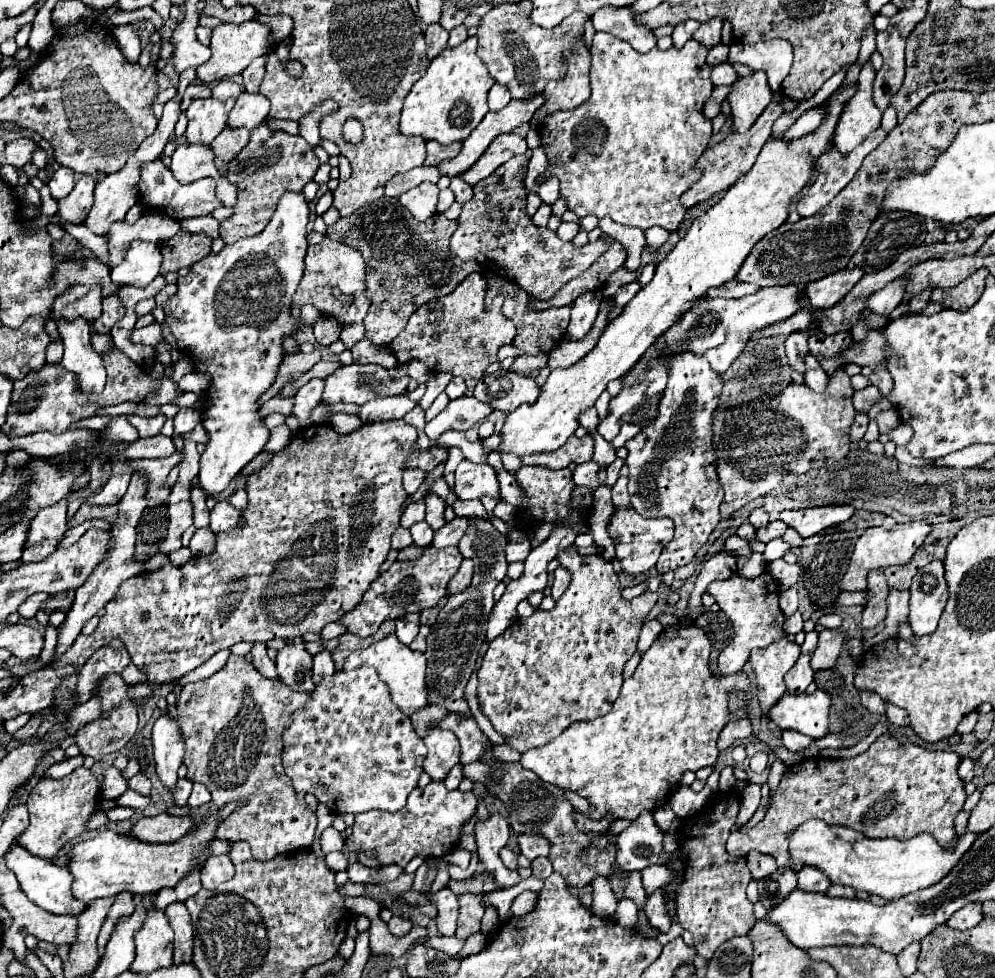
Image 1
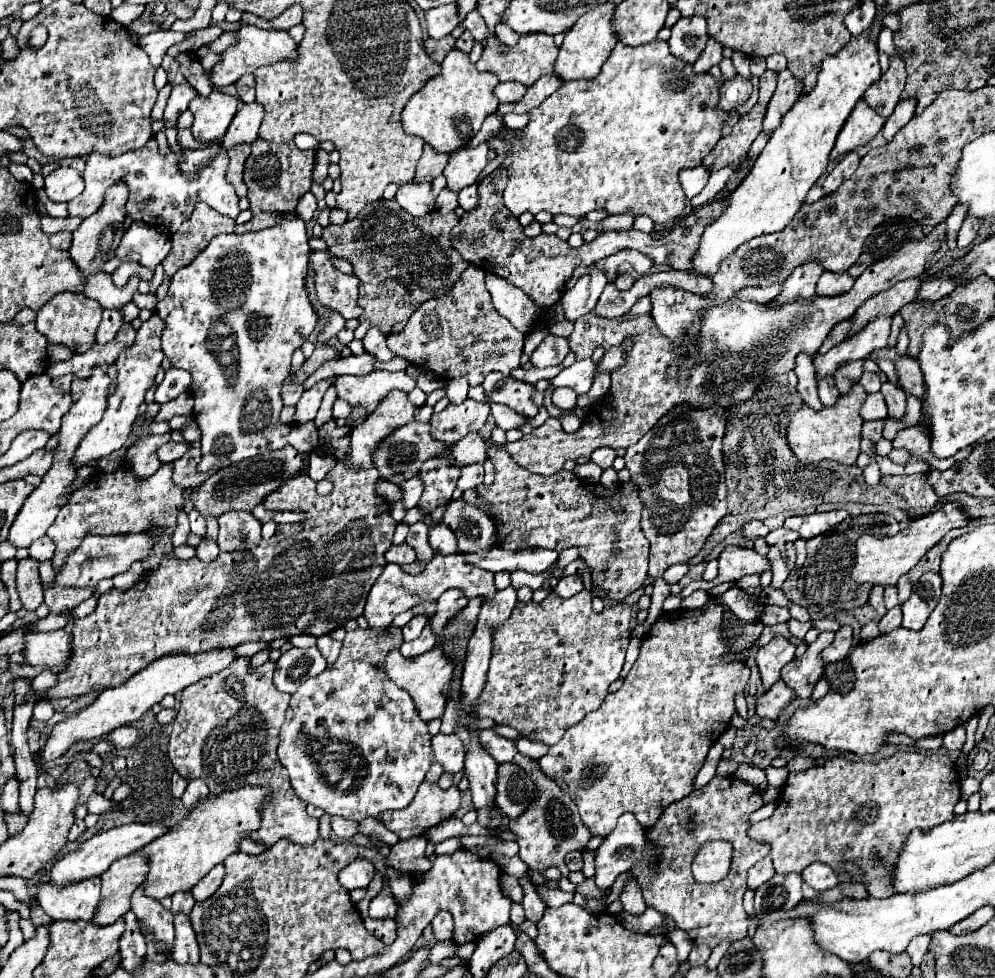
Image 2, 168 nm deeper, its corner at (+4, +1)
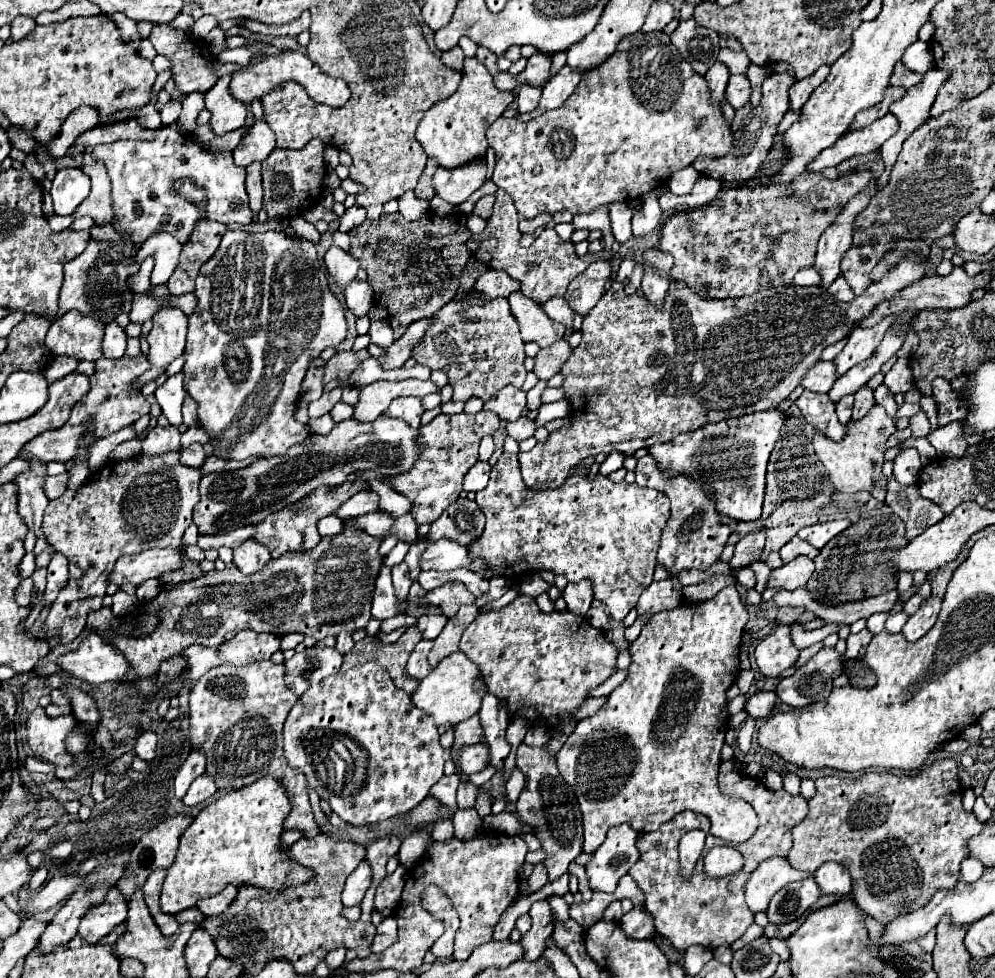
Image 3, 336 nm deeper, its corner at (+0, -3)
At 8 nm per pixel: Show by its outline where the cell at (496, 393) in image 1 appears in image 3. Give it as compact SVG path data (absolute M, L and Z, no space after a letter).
M505 386L489 402L485 402L483 408L499 414L499 418L505 422L519 420L525 410L525 392L513 386Z

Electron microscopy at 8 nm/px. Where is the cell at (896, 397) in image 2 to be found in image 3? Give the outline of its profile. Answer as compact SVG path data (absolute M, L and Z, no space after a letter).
M919 412L919 414L911 416L911 418L909 418L909 428L913 430L913 436L915 436L915 438L917 438L917 436L927 436L927 432L931 430L931 426L929 426L929 420L927 420L925 412Z

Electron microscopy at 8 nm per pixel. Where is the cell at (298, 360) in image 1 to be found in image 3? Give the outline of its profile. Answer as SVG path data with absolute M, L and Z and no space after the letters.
M353 350L351 352L337 352L329 362L325 362L323 384L327 384L329 380L347 380L349 374L357 368L357 364L363 358L369 358L367 350L361 350L361 352L353 352Z

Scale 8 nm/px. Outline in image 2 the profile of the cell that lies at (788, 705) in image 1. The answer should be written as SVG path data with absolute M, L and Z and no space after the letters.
M777 680L767 692L763 692L761 696L757 696L755 700L755 712L761 718L769 718L775 720L779 716L779 712L795 698L795 694L785 686L783 680Z

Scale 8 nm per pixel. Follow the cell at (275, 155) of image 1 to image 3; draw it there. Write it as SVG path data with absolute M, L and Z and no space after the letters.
M321 140L309 142L303 150L281 150L275 148L269 158L265 158L261 174L263 174L263 210L269 218L295 218L303 214L307 208L315 206L321 194L321 180L325 176Z

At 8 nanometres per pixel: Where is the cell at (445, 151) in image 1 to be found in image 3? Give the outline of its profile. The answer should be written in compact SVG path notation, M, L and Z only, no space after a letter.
M429 158L429 160L427 160L427 168L425 168L425 172L421 174L419 184L417 184L417 188L415 188L417 198L427 198L427 200L431 200L431 198L435 196L435 190L433 190L433 174L435 174L437 168L439 168L437 160L435 160L435 158Z

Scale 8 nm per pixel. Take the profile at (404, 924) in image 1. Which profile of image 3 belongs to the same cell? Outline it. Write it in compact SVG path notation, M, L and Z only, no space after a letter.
M387 916L379 926L377 926L377 934L373 940L371 950L373 952L383 952L389 946L393 946L393 942L397 942L397 922L393 916Z

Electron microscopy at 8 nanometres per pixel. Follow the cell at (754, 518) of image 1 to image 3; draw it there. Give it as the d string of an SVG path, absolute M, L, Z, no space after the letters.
M759 530L759 532L749 532L747 536L743 536L743 538L735 544L735 554L733 554L729 566L741 568L741 566L747 566L747 564L753 562L753 560L759 560L763 546L765 546L765 532L763 532L763 530Z

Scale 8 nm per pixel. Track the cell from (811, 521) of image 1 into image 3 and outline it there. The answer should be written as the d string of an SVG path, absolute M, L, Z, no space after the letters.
M833 520L833 522L825 522L825 524L805 526L797 532L797 536L801 540L807 540L809 544L813 544L817 550L821 550L833 536L837 536L839 532L843 532L849 526L851 526L849 520Z

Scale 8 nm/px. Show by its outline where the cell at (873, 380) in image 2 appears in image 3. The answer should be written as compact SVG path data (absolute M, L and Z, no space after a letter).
M883 384L877 386L877 390L875 390L875 402L877 402L879 406L883 406L889 416L895 416L895 414L897 414L897 404L895 404L893 394L889 392L887 386L883 386Z

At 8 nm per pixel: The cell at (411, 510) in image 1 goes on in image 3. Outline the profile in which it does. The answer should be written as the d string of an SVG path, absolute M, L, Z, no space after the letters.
M399 540L399 542L397 542L397 546L389 552L389 556L385 556L385 562L383 562L383 564L385 564L385 566L389 566L389 568L391 568L391 566L395 566L395 564L399 564L399 562L405 558L405 554L407 554L407 552L409 552L409 544L405 544L405 542L401 542L401 540Z

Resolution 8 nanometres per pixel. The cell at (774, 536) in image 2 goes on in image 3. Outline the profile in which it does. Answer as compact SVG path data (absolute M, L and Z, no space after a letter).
M793 536L793 538L779 550L779 556L781 556L783 562L791 562L793 558L797 558L797 556L801 556L801 554L805 554L805 556L809 556L809 558L815 558L815 556L819 554L819 550L813 548L813 546L809 546L805 540L801 540L801 538L797 538L797 536Z

